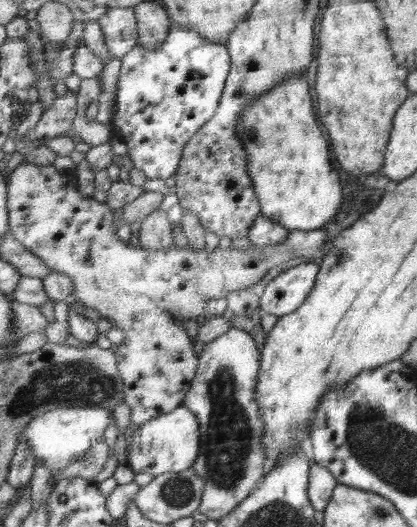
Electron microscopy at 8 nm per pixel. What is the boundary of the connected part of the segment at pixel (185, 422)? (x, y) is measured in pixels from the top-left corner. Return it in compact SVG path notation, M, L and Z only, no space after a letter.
M183 404L168 414L162 414L148 421L138 430L128 429L123 432L128 442L127 464L134 473L150 474L153 477L168 472L183 472L194 465L198 452L201 451L202 434L198 419L191 409Z

